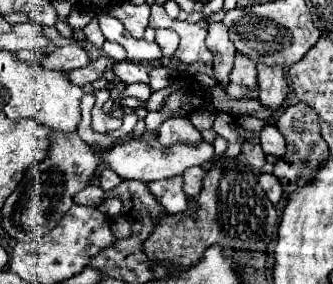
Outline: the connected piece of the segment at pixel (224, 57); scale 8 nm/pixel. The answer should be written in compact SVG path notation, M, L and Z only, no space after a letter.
M209 22L207 46L215 54L215 78L225 88L229 84L229 72L233 68L235 44L229 38L229 30L223 22Z

